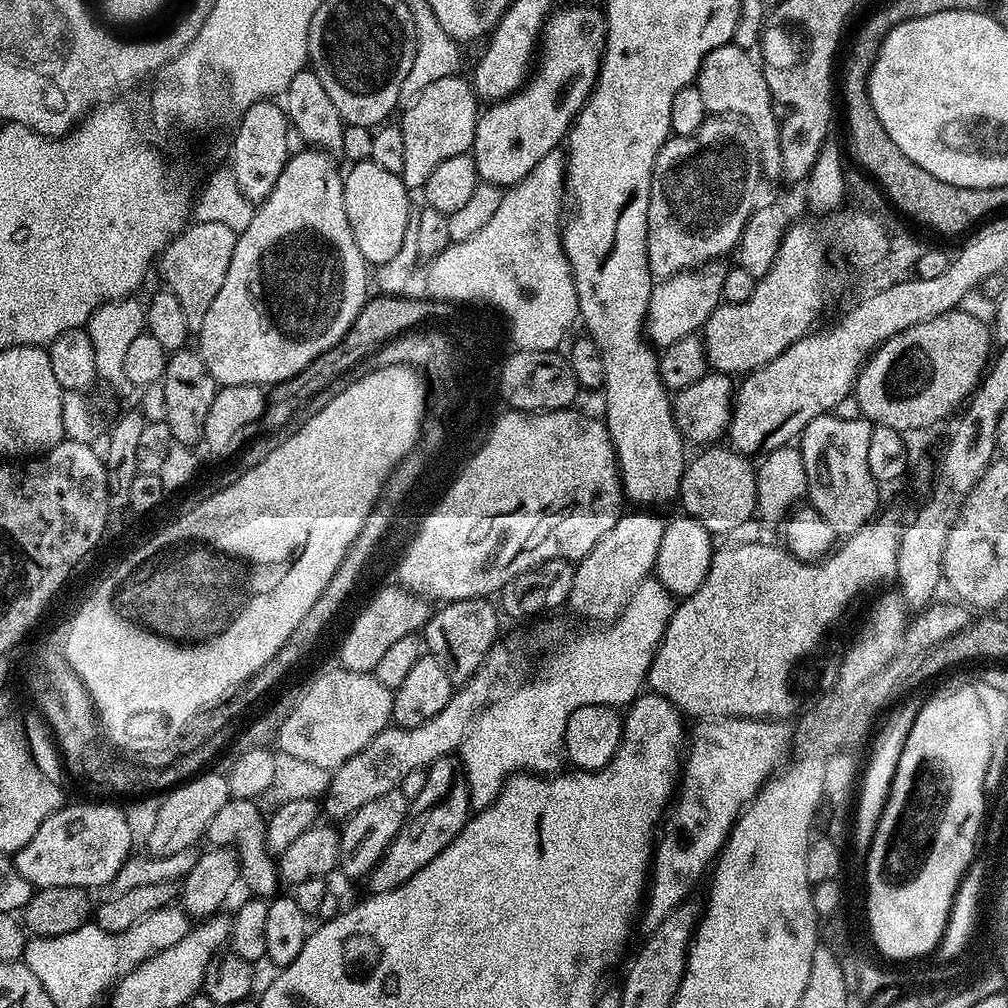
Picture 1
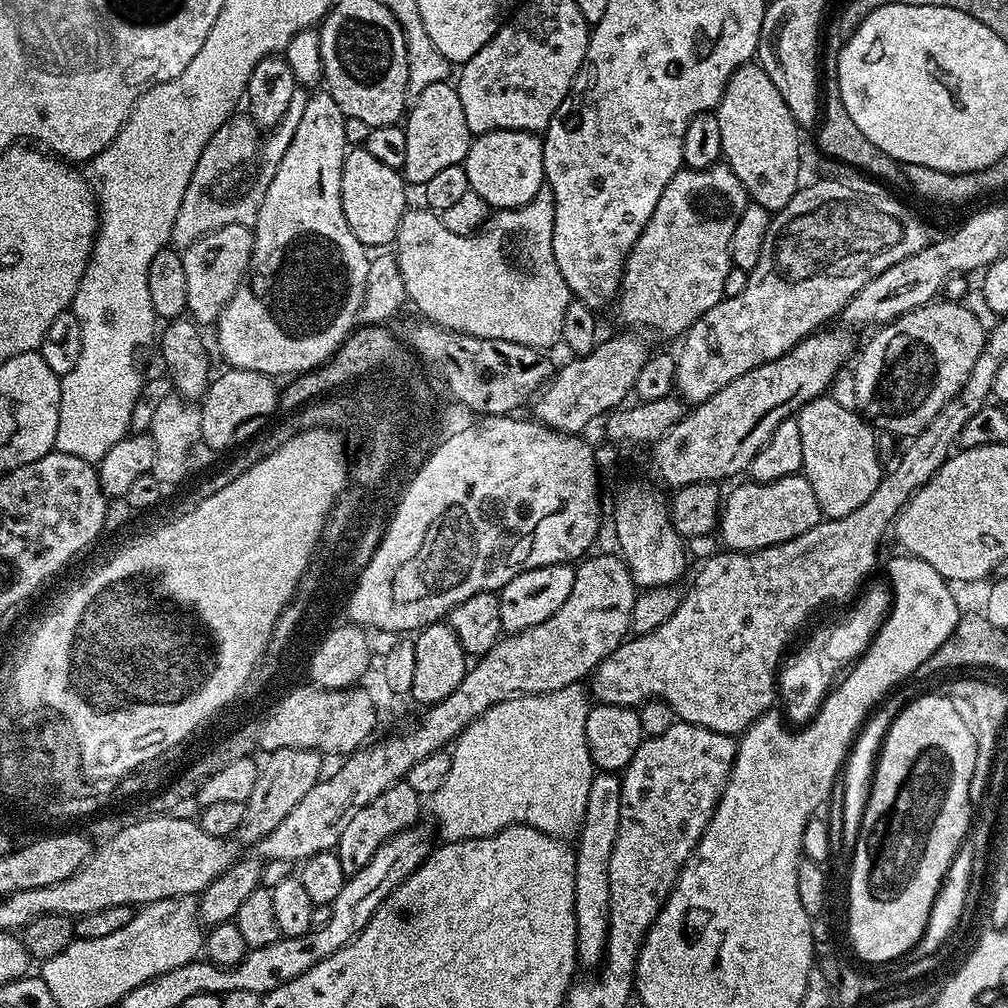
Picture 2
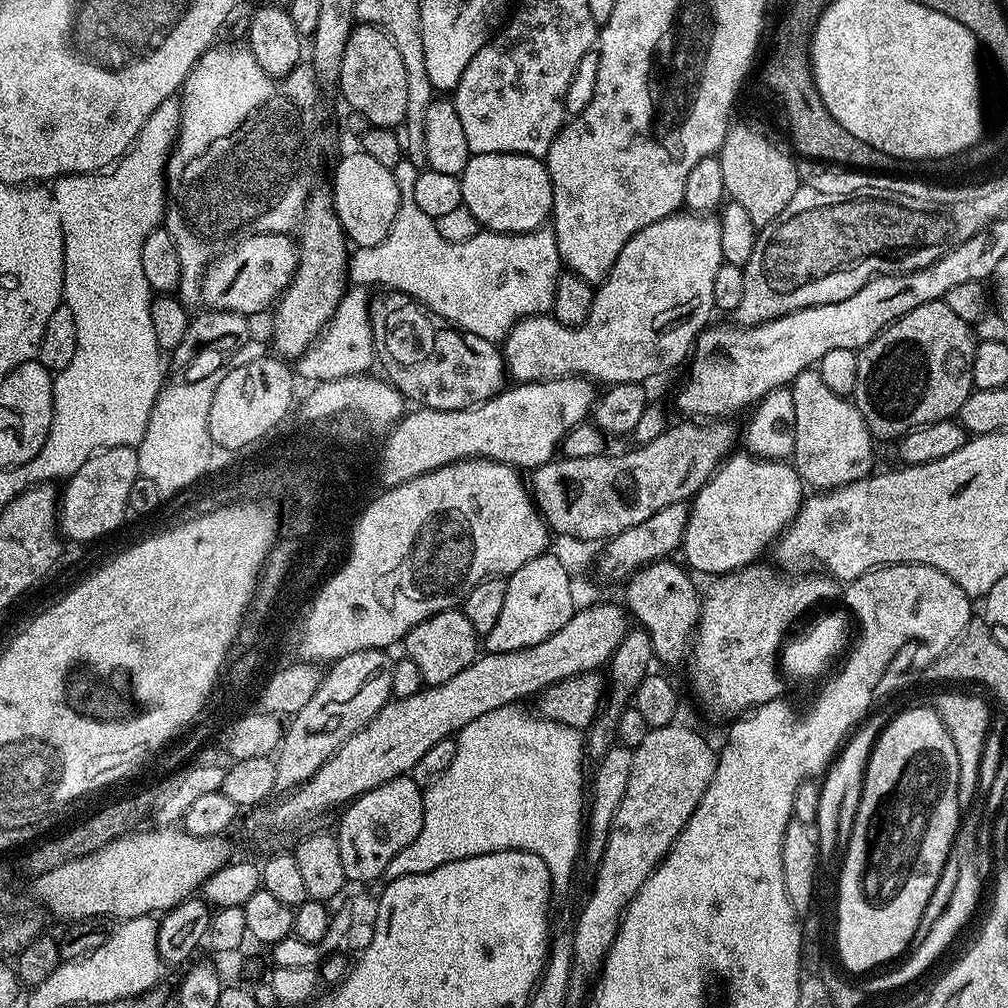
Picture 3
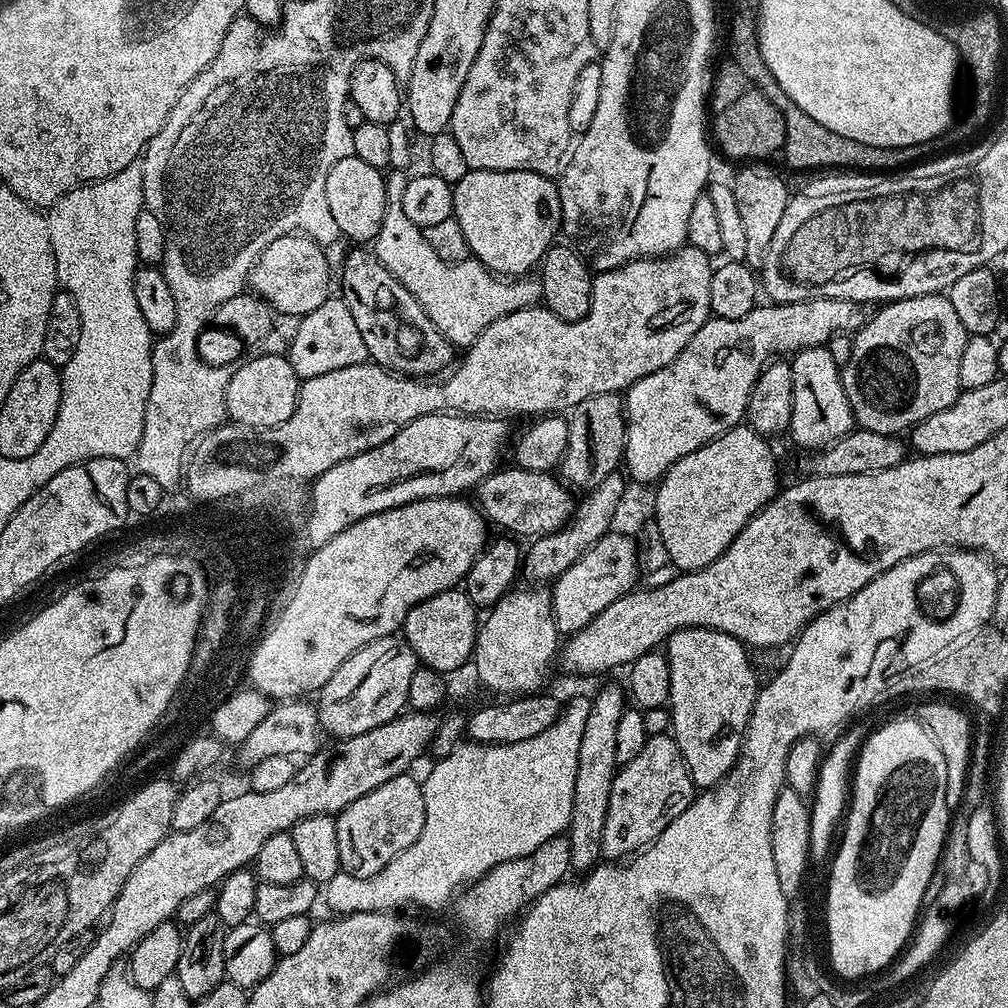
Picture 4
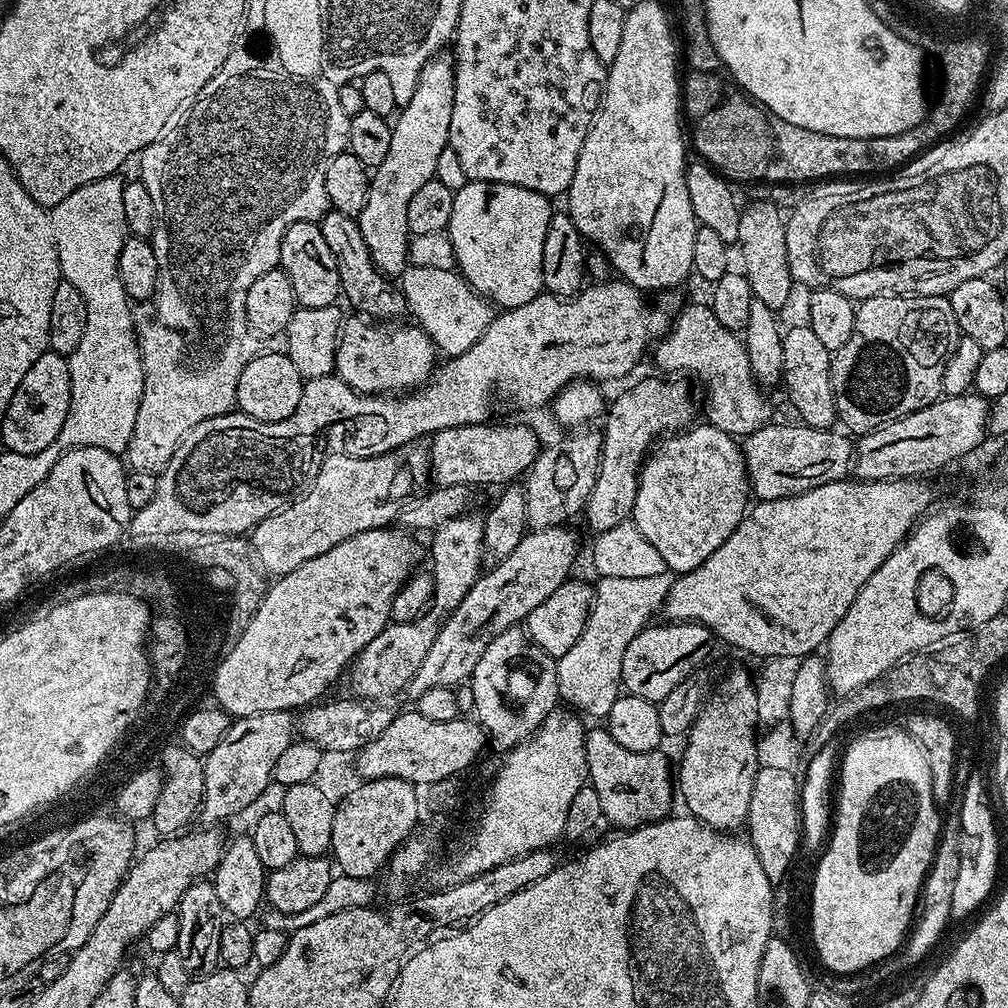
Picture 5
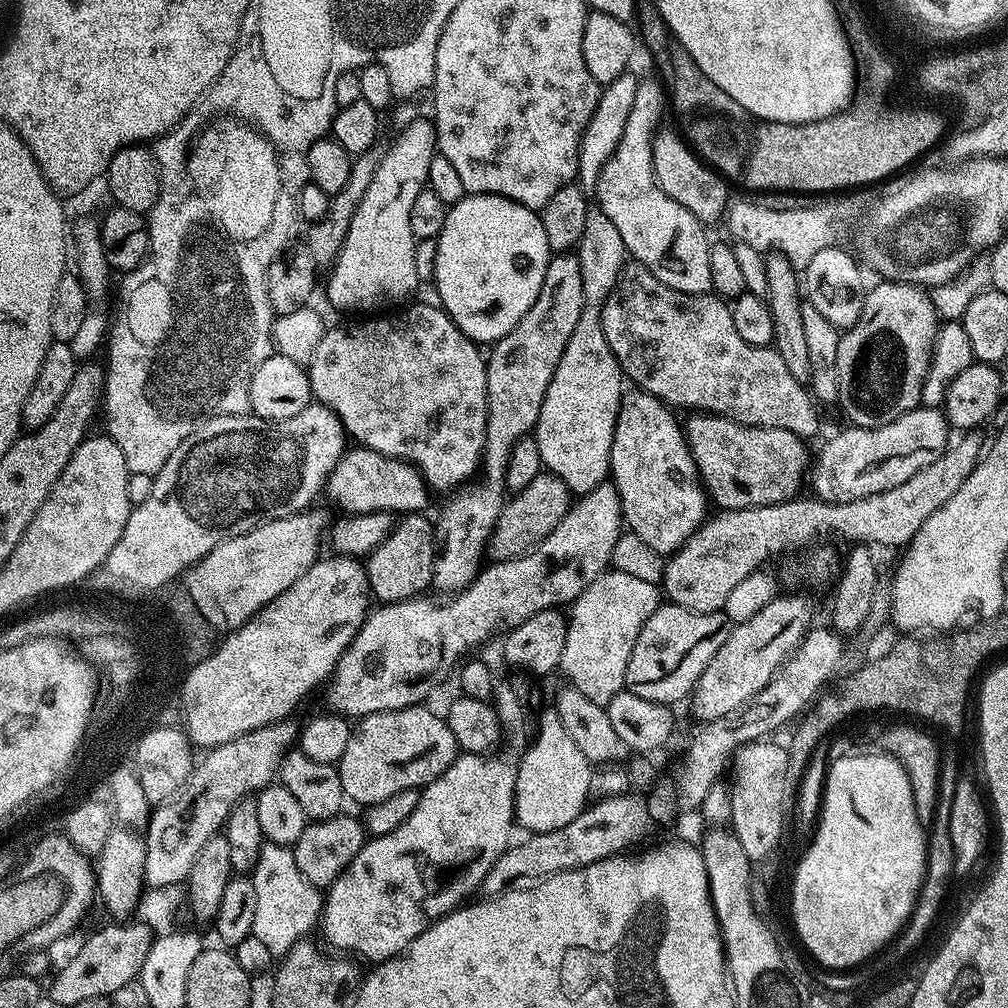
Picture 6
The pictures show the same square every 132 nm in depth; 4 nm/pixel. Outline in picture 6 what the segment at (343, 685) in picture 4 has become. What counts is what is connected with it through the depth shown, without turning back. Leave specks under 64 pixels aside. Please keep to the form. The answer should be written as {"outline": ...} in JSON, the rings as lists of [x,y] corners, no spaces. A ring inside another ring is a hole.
{"outline":[[[557,255],[549,259],[546,278],[542,278],[542,290],[538,298],[534,298],[534,306],[522,314],[518,326],[514,326],[510,334],[491,345],[492,353],[486,356],[488,417],[484,430],[484,448],[480,451],[475,475],[445,499],[449,500],[445,502],[440,517],[435,517],[432,529],[433,589],[459,594],[469,588],[482,571],[488,541],[492,538],[492,531],[506,503],[504,483],[510,450],[514,450],[517,442],[535,429],[547,387],[578,325],[582,306],[582,282],[575,255]]]}

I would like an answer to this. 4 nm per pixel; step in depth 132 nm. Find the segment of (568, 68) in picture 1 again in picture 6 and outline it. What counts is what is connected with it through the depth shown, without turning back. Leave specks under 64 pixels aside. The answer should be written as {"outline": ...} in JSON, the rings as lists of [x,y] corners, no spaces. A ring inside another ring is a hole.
{"outline":[[[465,194],[448,209],[448,217],[436,237],[436,274],[434,285],[442,306],[452,321],[469,340],[479,345],[491,345],[501,340],[534,306],[534,298],[542,290],[548,262],[553,255],[546,242],[546,230],[540,221],[539,211],[527,208],[505,196],[494,194]]]}

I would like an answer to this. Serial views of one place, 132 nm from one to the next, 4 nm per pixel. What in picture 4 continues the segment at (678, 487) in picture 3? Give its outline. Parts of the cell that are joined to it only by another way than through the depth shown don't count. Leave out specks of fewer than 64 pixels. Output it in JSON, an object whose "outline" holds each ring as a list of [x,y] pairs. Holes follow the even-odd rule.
{"outline":[[[504,466],[491,472],[474,489],[475,503],[485,520],[495,527],[497,524],[500,530],[516,538],[537,538],[563,528],[573,516],[574,499],[571,494],[552,472],[531,472],[515,466]]]}

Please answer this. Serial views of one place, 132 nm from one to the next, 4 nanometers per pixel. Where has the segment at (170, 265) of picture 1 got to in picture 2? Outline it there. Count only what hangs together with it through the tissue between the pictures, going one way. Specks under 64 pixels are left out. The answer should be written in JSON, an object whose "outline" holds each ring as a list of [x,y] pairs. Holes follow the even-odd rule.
{"outline":[[[246,224],[222,226],[202,238],[198,238],[183,249],[184,269],[186,270],[187,315],[201,326],[215,325],[222,310],[234,298],[238,286],[248,272],[252,257],[253,229]]]}

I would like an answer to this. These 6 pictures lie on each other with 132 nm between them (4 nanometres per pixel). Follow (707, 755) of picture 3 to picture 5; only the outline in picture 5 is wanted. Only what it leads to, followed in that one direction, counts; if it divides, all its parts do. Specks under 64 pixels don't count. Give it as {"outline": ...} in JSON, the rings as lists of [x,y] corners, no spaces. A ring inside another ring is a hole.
{"outline":[[[600,726],[585,731],[586,766],[588,780],[592,788],[598,790],[598,799],[602,801],[602,817],[616,827],[616,830],[631,830],[655,820],[663,820],[673,811],[674,772],[668,769],[668,760],[663,751],[635,752],[618,746],[608,732],[607,727]]]}

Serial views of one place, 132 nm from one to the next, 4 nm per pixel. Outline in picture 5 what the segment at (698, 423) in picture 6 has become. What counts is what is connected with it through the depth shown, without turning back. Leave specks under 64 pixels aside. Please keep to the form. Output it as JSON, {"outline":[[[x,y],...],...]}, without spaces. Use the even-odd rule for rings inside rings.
{"outline":[[[803,422],[776,423],[767,423],[742,440],[750,492],[757,501],[797,496],[814,486],[843,480],[853,471],[854,444],[843,431],[811,428]]]}

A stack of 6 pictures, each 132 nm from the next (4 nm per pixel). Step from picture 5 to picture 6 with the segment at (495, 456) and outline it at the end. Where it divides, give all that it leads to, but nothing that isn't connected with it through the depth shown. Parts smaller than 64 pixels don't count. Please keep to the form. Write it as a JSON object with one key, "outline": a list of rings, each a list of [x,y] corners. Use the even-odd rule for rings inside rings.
{"outline":[[[352,446],[345,451],[341,456],[340,461],[334,466],[334,470],[328,476],[328,483],[326,485],[326,492],[329,492],[331,498],[342,508],[346,508],[347,513],[355,514],[358,512],[390,512],[393,514],[420,514],[425,511],[424,507],[428,504],[428,492],[430,493],[429,485],[426,483],[424,473],[413,463],[394,456],[387,456],[381,452],[375,452],[363,446]]]}

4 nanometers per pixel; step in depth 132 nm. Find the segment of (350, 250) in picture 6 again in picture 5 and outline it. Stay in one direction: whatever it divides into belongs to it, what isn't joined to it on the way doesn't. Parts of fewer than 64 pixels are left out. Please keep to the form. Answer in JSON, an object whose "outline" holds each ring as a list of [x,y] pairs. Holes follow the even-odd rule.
{"outline":[[[441,50],[425,62],[422,74],[418,74],[418,86],[414,86],[414,98],[410,98],[410,102],[403,105],[391,121],[390,150],[386,154],[386,162],[371,173],[366,206],[362,206],[358,217],[362,238],[374,262],[389,278],[399,277],[410,260],[410,233],[406,222],[410,198],[414,198],[415,192],[435,177],[438,154],[448,147],[456,66],[453,57],[449,53],[447,56],[446,52]]]}

